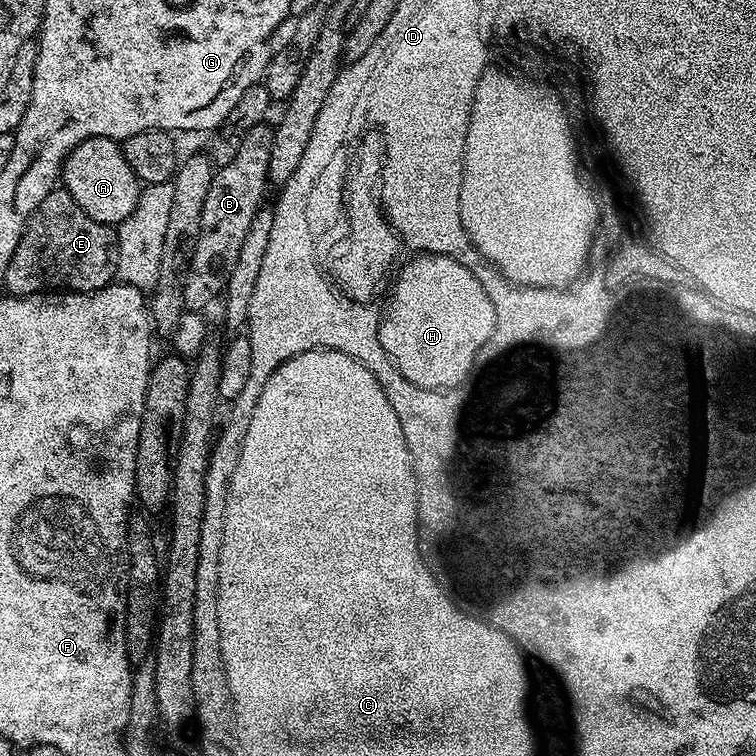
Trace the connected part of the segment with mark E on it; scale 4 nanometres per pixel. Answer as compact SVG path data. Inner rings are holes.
M58 186L30 214L10 266L6 266L3 291L10 296L35 296L45 290L96 292L117 279L118 250L117 233L109 225L94 222L72 195Z

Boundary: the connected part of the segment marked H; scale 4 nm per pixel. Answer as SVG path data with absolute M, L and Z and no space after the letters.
M437 253L420 254L415 258L413 264L401 270L396 281L391 281L392 297L384 312L379 313L382 350L388 352L396 369L414 386L433 390L457 388L473 375L476 358L485 351L496 327L492 300L482 284L474 279L473 269L462 262Z

